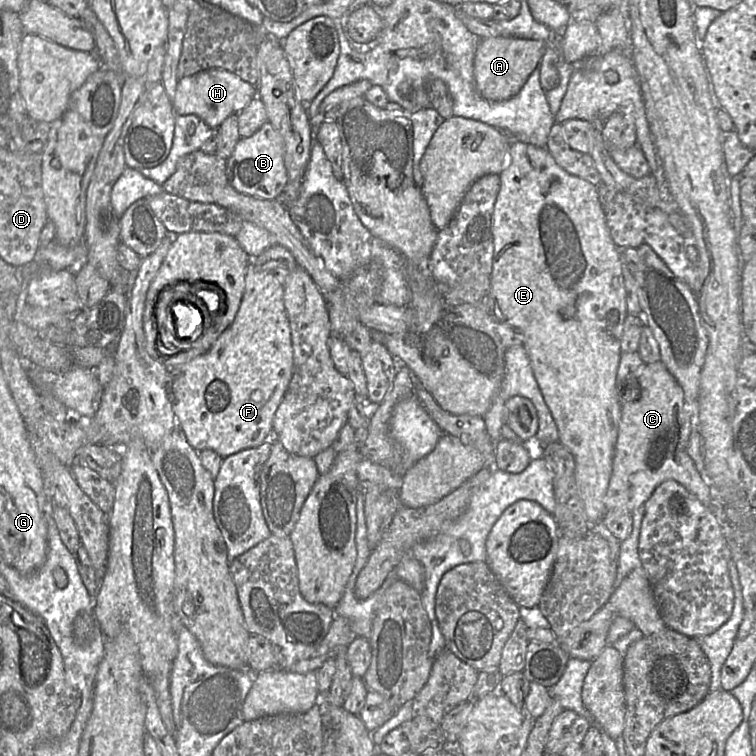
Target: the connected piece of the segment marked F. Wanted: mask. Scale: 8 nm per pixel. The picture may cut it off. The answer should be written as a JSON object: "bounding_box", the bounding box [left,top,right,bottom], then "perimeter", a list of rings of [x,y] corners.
{"bounding_box":[167,263,294,458],"perimeter":[[[250,263],[246,273],[245,291],[242,302],[233,323],[218,337],[206,353],[199,355],[189,362],[175,368],[168,368],[167,394],[176,417],[177,427],[184,433],[188,443],[196,451],[213,450],[222,458],[226,458],[244,449],[258,447],[273,437],[273,420],[276,411],[289,388],[294,373],[290,324],[284,306],[283,296],[284,286],[275,279],[273,273],[255,270]]]}

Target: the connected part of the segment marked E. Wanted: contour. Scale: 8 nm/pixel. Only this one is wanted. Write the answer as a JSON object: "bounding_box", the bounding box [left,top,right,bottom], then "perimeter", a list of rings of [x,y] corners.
{"bounding_box":[488,140,627,527],"perimeter":[[[511,140],[504,155],[500,189],[492,213],[493,261],[488,295],[488,314],[497,323],[511,327],[522,336],[523,347],[530,360],[534,377],[558,429],[558,441],[573,455],[575,480],[582,500],[586,518],[591,527],[602,524],[607,513],[605,494],[612,474],[614,447],[621,418],[621,405],[616,392],[616,377],[621,356],[621,340],[627,317],[626,288],[620,249],[614,243],[606,223],[605,213],[599,199],[598,187],[571,175],[562,169],[546,147],[538,147],[519,140]]]}

